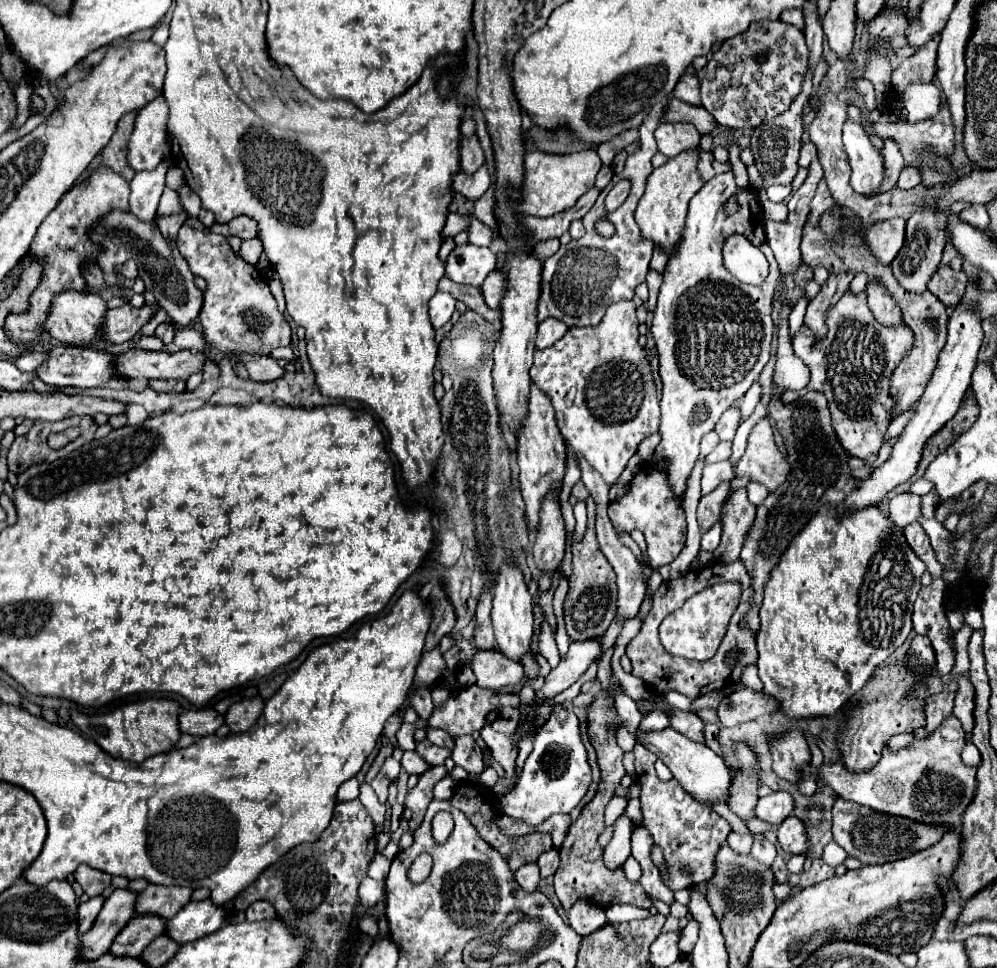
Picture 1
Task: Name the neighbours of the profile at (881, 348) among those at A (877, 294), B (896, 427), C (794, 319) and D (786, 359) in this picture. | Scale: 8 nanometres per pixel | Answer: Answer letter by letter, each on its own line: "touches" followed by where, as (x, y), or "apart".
A: touches (875, 316)
B: touches (887, 428)
C: touches (797, 332)
D: touches (804, 364)

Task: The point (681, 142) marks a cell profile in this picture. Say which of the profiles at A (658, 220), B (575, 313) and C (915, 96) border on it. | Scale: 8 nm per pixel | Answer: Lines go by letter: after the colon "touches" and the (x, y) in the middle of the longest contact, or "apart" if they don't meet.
A: touches (683, 151)
B: touches (655, 138)
C: apart

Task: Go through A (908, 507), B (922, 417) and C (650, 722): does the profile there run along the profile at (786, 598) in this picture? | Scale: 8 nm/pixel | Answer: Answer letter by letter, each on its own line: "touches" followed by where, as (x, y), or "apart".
A: touches (895, 522)
B: touches (859, 508)
C: apart

